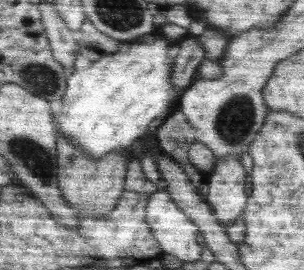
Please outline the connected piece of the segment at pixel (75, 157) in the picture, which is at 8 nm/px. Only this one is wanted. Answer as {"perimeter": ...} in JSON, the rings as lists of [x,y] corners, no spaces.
{"perimeter":[[[63,137],[58,138],[58,183],[60,192],[66,202],[77,214],[98,214],[108,216],[117,206],[124,190],[124,176],[128,160],[118,151],[103,157],[102,159],[90,159],[86,157],[74,144],[66,141]]]}

